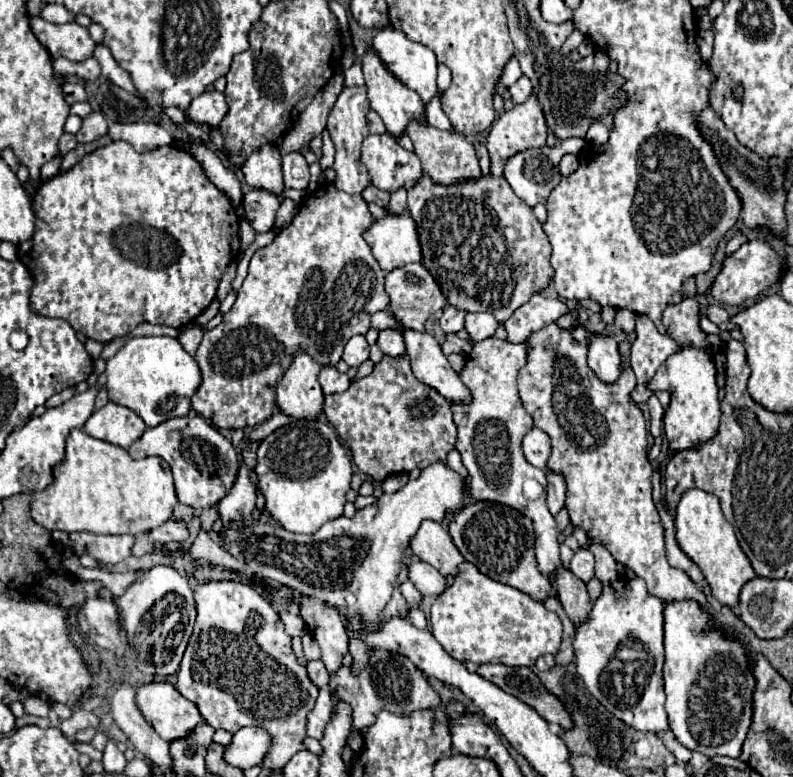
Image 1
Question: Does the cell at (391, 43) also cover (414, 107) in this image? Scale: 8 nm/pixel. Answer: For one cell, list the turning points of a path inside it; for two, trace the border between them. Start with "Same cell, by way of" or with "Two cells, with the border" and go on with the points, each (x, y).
Two cells, with the border (372, 50), (380, 57), (381, 63), (404, 86), (407, 86), (420, 96), (425, 105)

